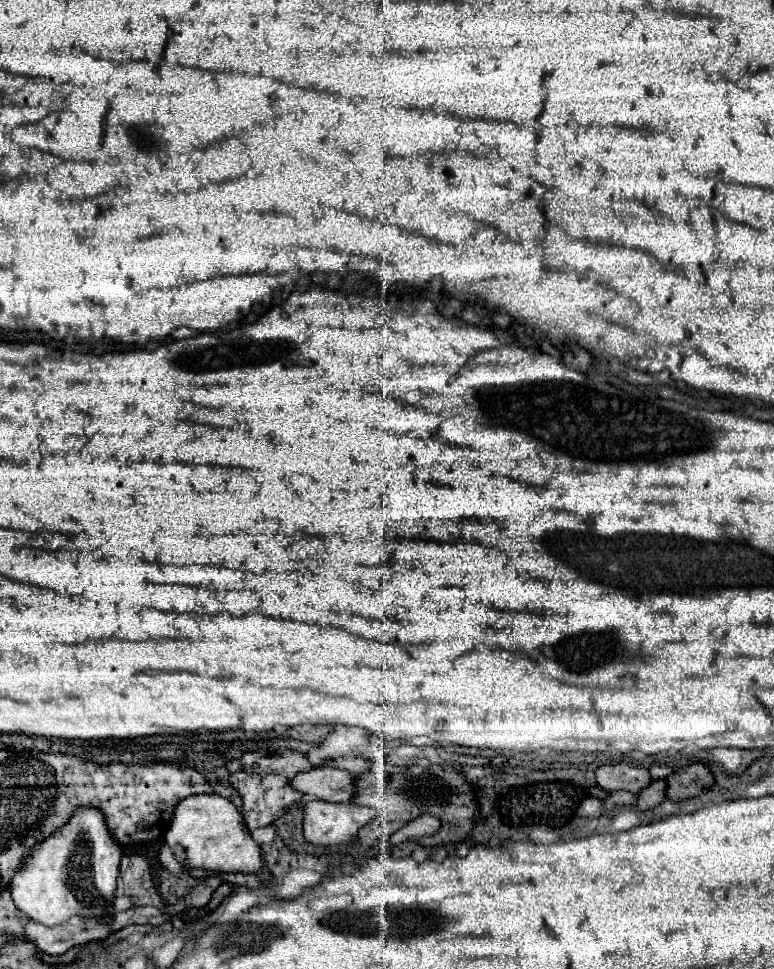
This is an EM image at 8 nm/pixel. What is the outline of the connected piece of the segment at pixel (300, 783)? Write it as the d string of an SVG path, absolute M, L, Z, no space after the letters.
M313 767L309 771L301 771L289 781L289 785L303 795L329 803L349 803L353 797L353 775L333 767Z

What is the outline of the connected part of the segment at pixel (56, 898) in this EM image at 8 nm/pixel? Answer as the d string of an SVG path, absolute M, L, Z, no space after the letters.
M81 809L65 831L45 839L41 847L33 849L31 859L25 859L25 867L13 877L13 901L27 917L45 927L63 925L71 917L107 921L111 919L107 903L115 901L121 853L121 847L111 841L101 811Z

